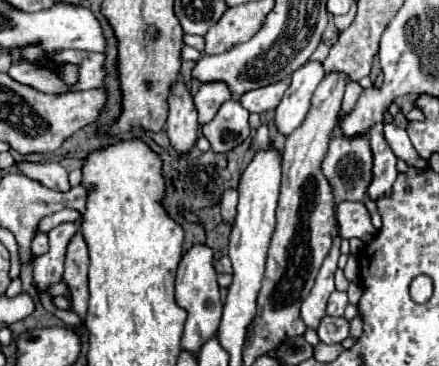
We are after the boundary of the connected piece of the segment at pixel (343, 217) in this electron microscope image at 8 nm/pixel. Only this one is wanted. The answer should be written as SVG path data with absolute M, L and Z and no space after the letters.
M340 202L338 204L338 232L342 238L360 238L366 244L374 240L376 228L370 222L370 214L362 202Z

